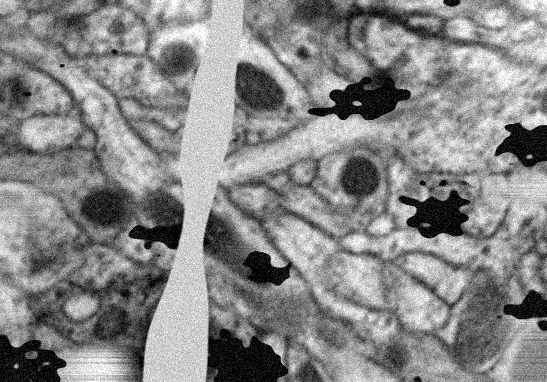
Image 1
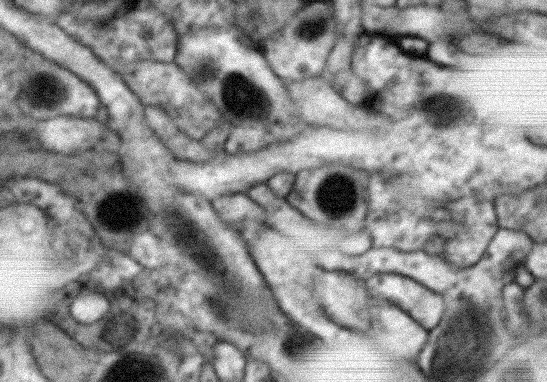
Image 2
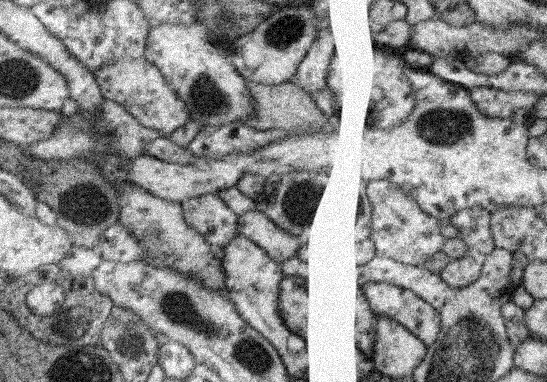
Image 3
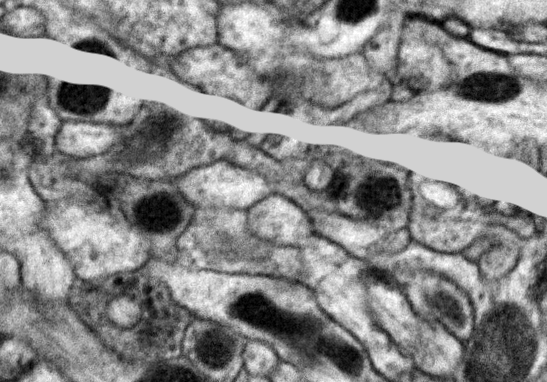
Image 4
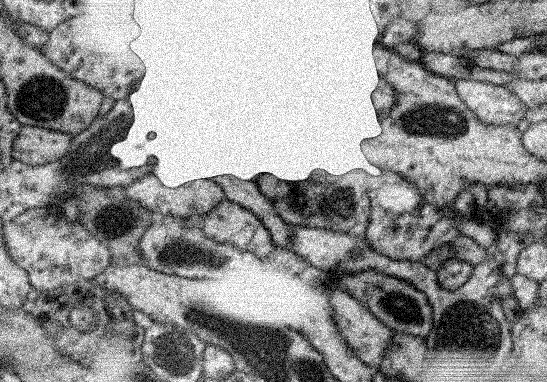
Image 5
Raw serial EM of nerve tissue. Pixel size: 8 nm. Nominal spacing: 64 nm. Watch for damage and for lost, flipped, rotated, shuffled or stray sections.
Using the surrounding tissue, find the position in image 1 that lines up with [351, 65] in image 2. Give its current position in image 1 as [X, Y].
[349, 46]

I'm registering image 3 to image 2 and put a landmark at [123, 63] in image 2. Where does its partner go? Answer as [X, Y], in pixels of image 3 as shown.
[94, 56]

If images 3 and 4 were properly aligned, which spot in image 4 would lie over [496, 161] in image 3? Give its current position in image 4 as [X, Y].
[544, 113]

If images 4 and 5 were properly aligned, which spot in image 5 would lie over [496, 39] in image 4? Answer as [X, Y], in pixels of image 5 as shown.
[448, 64]

